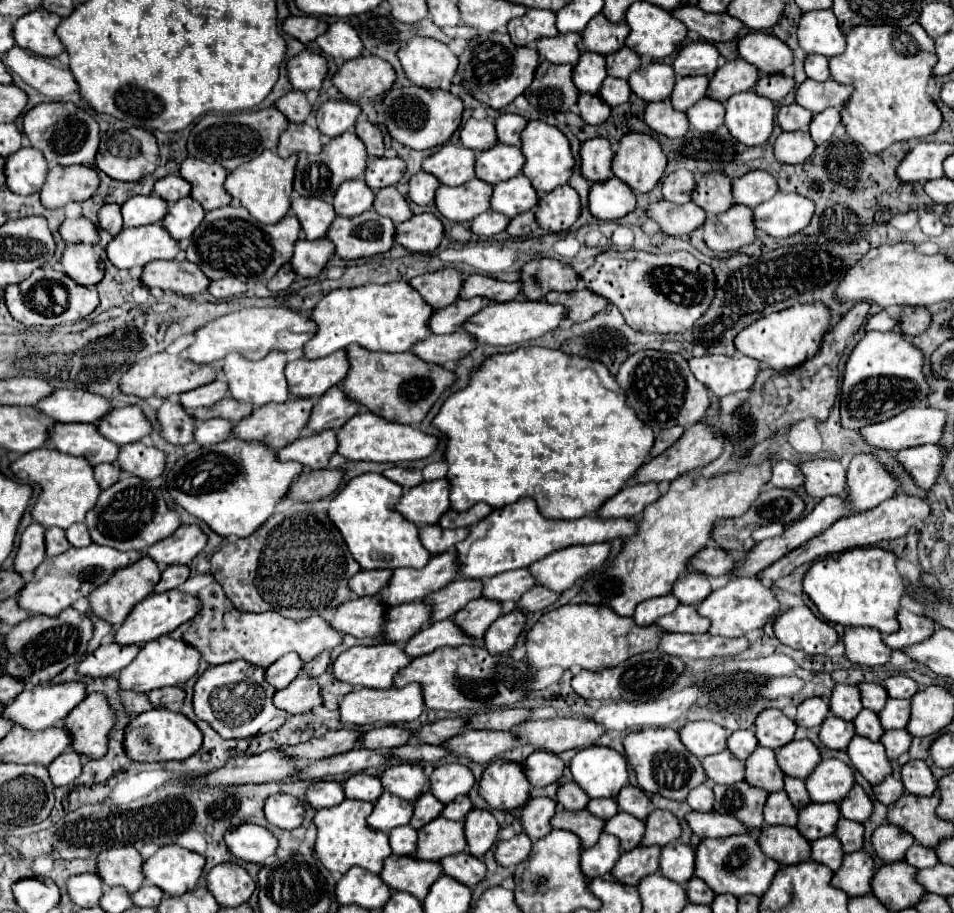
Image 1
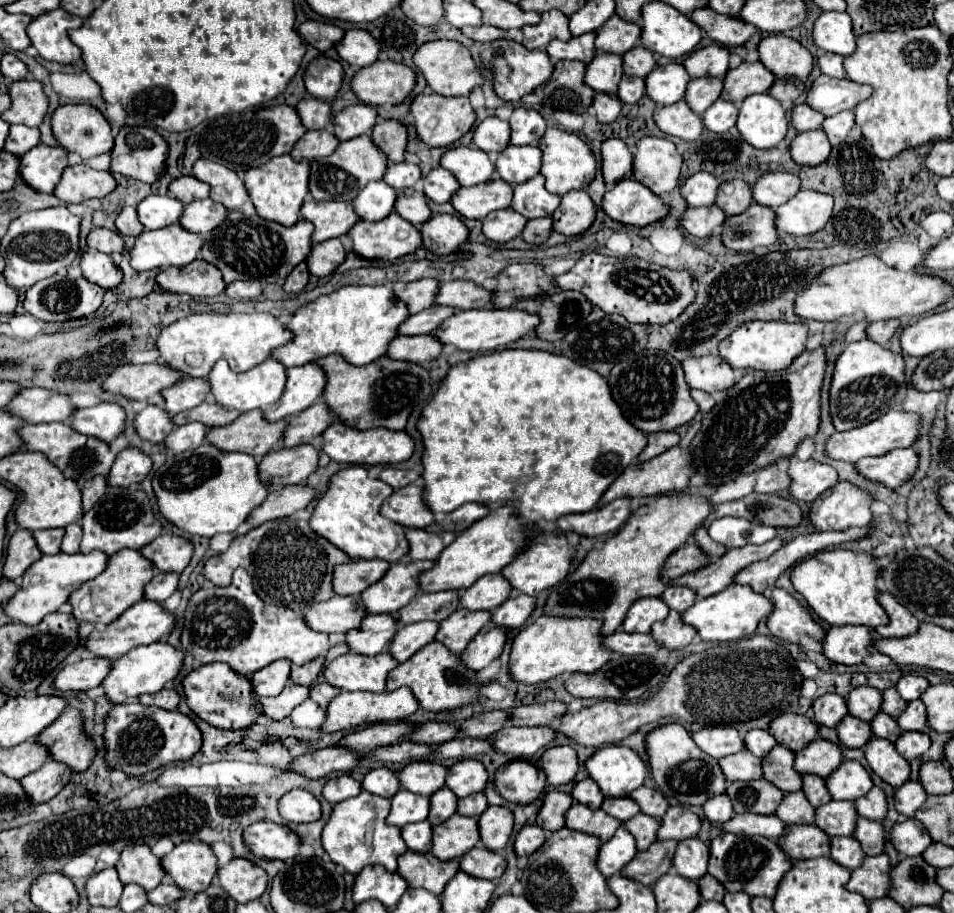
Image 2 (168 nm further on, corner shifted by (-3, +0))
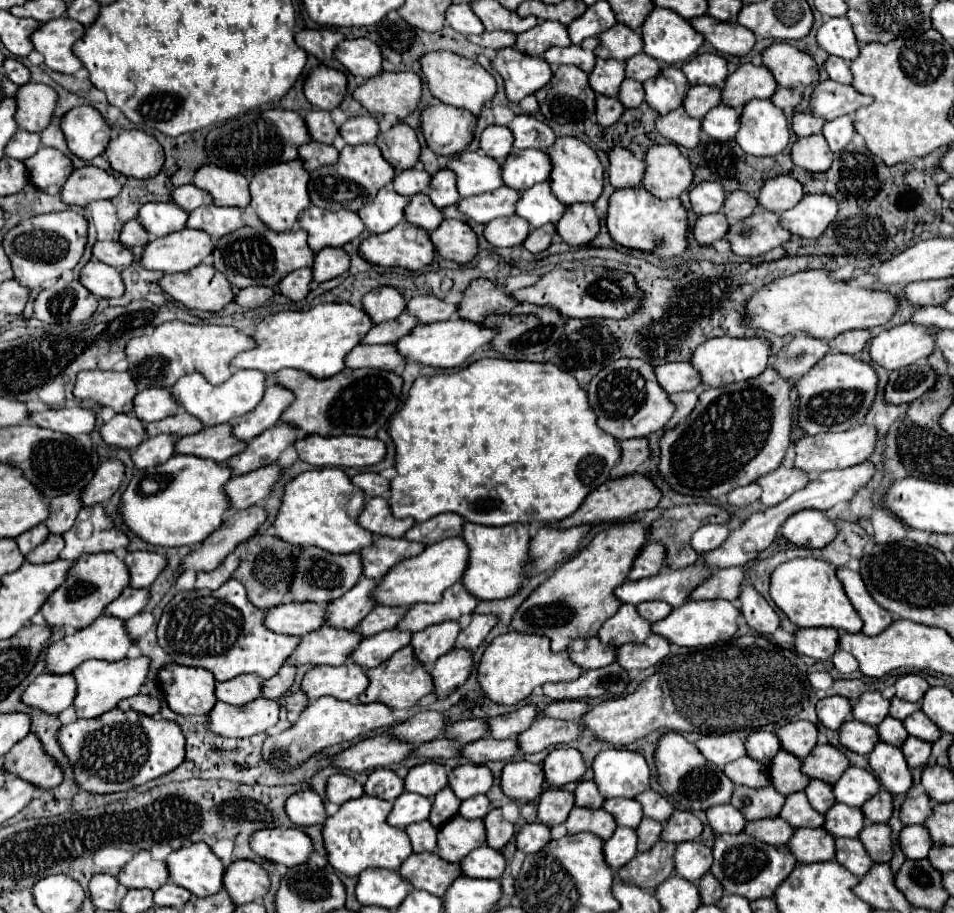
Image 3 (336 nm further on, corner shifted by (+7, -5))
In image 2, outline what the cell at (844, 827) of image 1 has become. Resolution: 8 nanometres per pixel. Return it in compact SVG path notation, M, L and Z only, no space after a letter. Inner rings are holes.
M859 818L855 838L861 842L867 856L879 856L885 852L885 828L881 822Z

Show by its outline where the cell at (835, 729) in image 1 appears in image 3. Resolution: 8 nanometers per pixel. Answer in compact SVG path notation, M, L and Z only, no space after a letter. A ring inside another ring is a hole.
M847 719L839 729L839 743L845 749L859 755L867 755L875 747L877 741L879 741L879 735L875 727L855 721L855 719Z

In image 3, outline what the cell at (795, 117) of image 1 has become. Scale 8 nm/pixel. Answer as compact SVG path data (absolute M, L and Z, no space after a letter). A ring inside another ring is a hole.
M809 111L795 113L793 121L791 121L791 129L795 131L797 137L809 137L809 135L821 133L823 125L825 125L825 119L819 119L819 117L811 115Z

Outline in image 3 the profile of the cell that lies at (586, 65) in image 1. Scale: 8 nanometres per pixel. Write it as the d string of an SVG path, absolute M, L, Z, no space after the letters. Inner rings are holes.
M597 59L595 69L589 73L589 85L599 95L615 97L621 81L625 79L625 63L613 59Z

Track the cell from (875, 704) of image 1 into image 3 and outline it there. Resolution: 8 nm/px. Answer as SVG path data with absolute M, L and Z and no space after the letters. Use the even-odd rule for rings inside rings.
M893 697L893 699L891 699L889 715L895 717L895 719L899 719L899 721L903 721L907 715L911 715L911 713L917 711L917 709L921 709L919 703L907 703L907 701L899 701L897 697Z

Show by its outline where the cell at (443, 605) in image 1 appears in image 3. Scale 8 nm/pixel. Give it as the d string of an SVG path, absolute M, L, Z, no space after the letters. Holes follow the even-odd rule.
M379 605L375 607L357 627L359 633L363 633L363 637L371 637L375 633L381 631L389 631L395 629L395 621L399 621L399 617L403 617L407 609L403 607L387 607L387 605Z

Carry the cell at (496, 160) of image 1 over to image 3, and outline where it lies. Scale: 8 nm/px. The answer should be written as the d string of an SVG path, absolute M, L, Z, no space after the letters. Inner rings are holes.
M521 149L509 153L501 163L501 177L507 187L515 191L525 191L535 183L547 181L551 173L551 163L545 151L539 149Z

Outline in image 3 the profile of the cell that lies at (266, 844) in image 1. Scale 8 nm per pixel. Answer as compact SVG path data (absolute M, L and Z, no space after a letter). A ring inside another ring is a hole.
M295 827L289 829L259 829L251 835L251 849L273 863L295 867L305 863L313 853L311 839Z

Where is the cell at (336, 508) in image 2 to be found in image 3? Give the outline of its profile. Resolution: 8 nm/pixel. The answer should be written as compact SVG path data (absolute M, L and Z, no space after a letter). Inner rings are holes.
M335 467L305 471L285 487L283 505L275 519L275 533L287 543L303 547L319 547L329 553L353 553L373 545L373 533L357 523L367 495L351 483L351 479Z

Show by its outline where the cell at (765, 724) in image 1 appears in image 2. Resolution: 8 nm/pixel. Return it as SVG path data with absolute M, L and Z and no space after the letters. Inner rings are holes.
M781 714L771 722L769 732L779 740L781 746L799 752L819 736L819 724L801 714Z

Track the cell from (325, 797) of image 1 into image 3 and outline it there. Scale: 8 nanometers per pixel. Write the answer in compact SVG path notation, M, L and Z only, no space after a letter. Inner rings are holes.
M337 773L333 777L329 777L327 781L327 787L325 787L325 793L327 793L327 799L331 803L337 803L337 805L343 805L345 801L349 799L357 799L363 795L363 785L357 783L353 777L349 775L343 775L343 773Z

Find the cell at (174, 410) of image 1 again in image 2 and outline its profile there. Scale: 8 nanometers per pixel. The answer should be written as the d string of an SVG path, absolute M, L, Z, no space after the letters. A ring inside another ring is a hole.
M147 406L135 416L135 432L139 438L149 440L153 444L159 444L165 440L165 436L173 430L171 416L157 406Z

